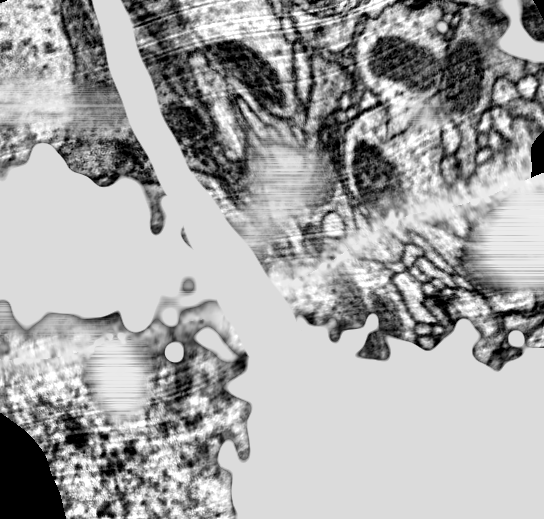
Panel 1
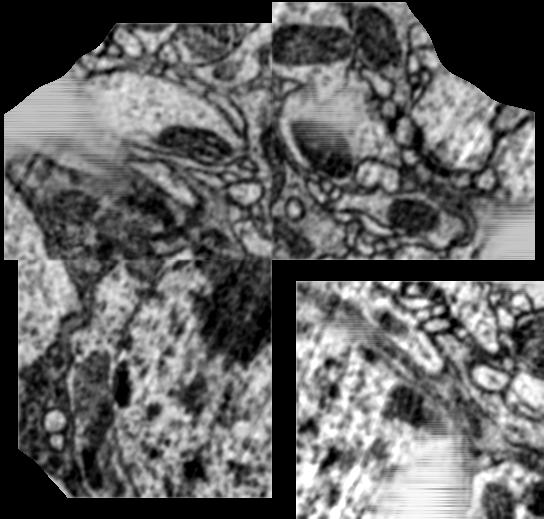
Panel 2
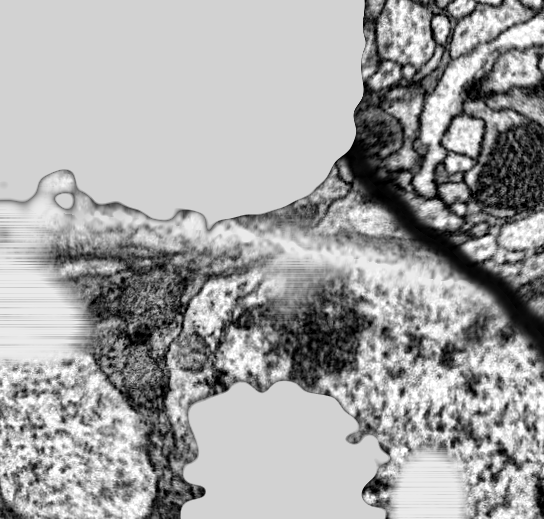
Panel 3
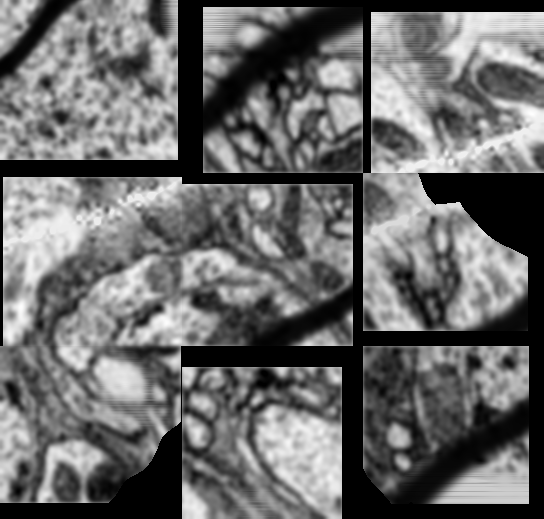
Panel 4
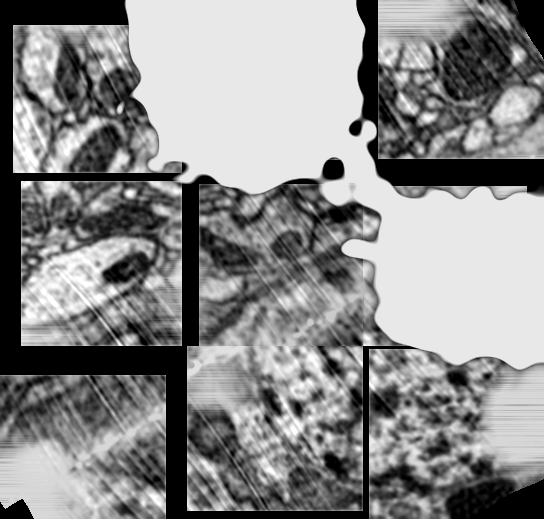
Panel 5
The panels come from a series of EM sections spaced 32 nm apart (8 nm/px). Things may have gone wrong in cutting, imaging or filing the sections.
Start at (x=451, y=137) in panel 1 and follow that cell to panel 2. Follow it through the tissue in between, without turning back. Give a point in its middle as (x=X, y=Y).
(x=382, y=86)

